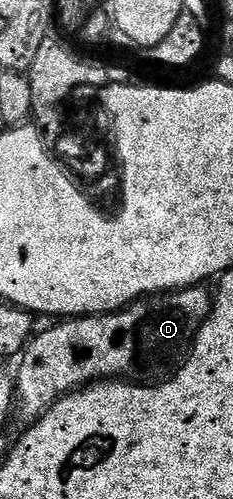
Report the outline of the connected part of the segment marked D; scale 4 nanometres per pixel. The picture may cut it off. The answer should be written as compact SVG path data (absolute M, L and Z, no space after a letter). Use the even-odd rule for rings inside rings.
M202 285L186 286L183 290L173 290L161 294L150 295L146 300L140 300L122 310L114 312L96 312L90 316L71 316L63 322L60 326L51 326L48 330L40 329L38 333L32 337L31 341L27 343L22 355L21 361L23 363L19 366L19 378L17 374L17 414L26 420L34 420L40 418L43 413L49 409L57 400L61 400L66 394L72 393L76 390L82 390L91 385L93 382L100 380L130 380L136 384L158 384L164 380L170 379L171 375L179 369L187 360L187 355L191 353L195 345L195 337L197 332L203 326L203 321L211 314L211 307L213 305L212 291L203 290Z

